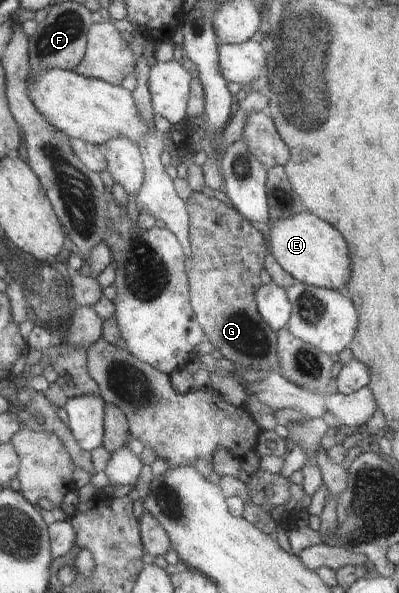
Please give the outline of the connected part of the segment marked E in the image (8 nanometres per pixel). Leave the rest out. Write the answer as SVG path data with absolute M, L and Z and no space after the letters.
M294 214L266 226L266 230L277 262L297 282L324 289L345 290L345 284L351 276L351 260L343 236L331 224L319 220L313 214Z

